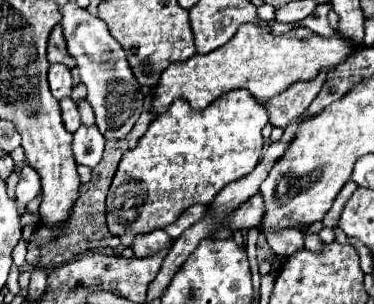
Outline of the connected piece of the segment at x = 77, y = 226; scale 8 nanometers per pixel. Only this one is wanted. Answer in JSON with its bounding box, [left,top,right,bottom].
[27,91,155,269]

